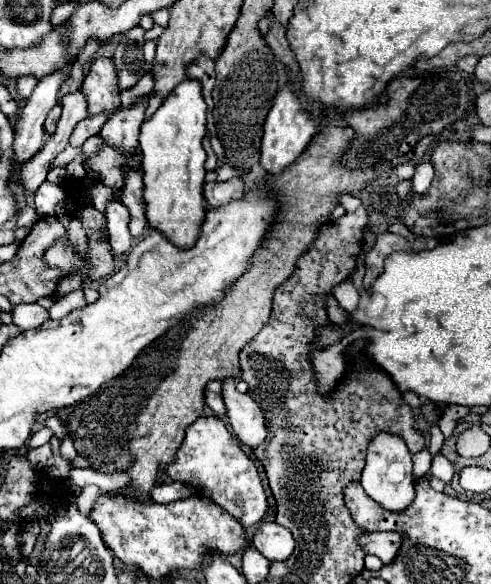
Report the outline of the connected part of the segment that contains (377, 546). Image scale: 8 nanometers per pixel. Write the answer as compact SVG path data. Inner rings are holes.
M366 532L360 538L362 548L368 554L374 554L382 560L384 566L392 564L392 558L396 558L400 544L402 544L402 536L398 532Z

